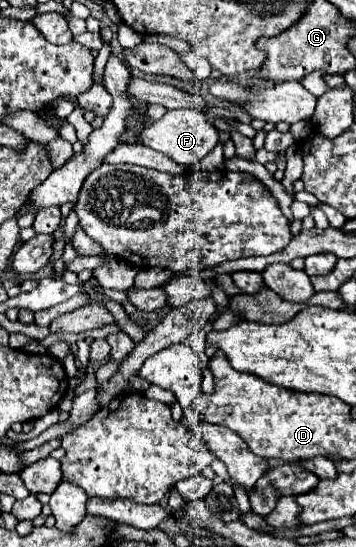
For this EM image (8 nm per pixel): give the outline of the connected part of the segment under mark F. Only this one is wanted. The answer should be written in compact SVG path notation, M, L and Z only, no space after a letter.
M183 108L183 110L167 110L167 114L153 122L151 126L143 128L141 132L141 144L169 156L171 160L175 160L181 166L193 166L197 164L201 158L205 158L219 142L219 132L215 126L211 126L207 122L207 118L191 108Z

